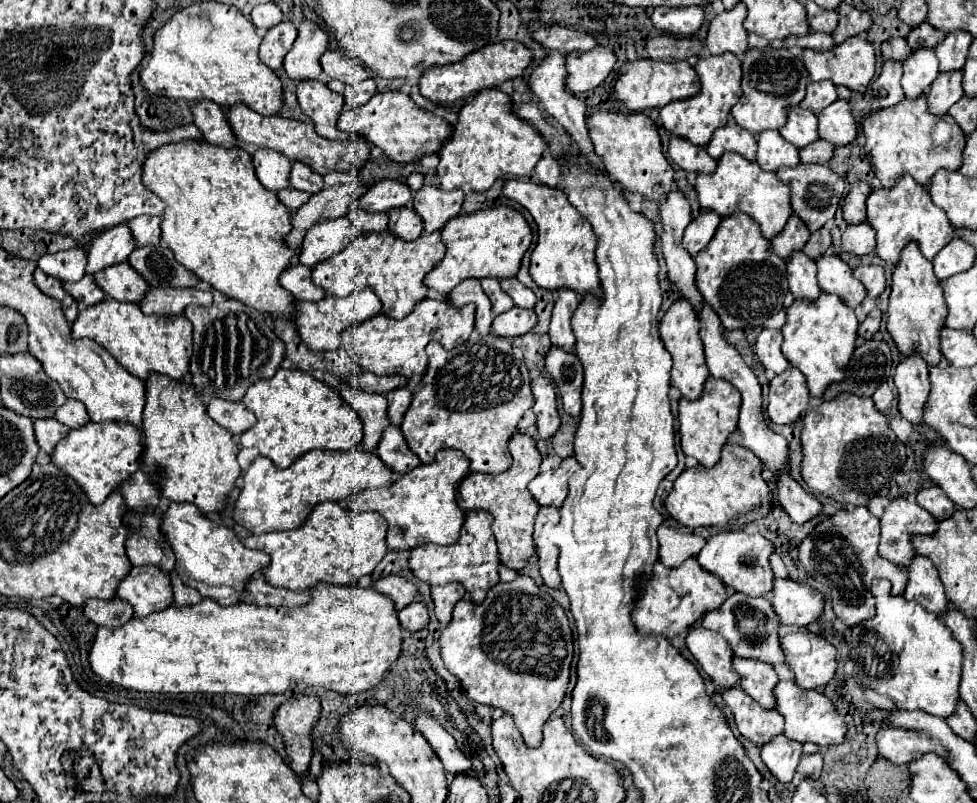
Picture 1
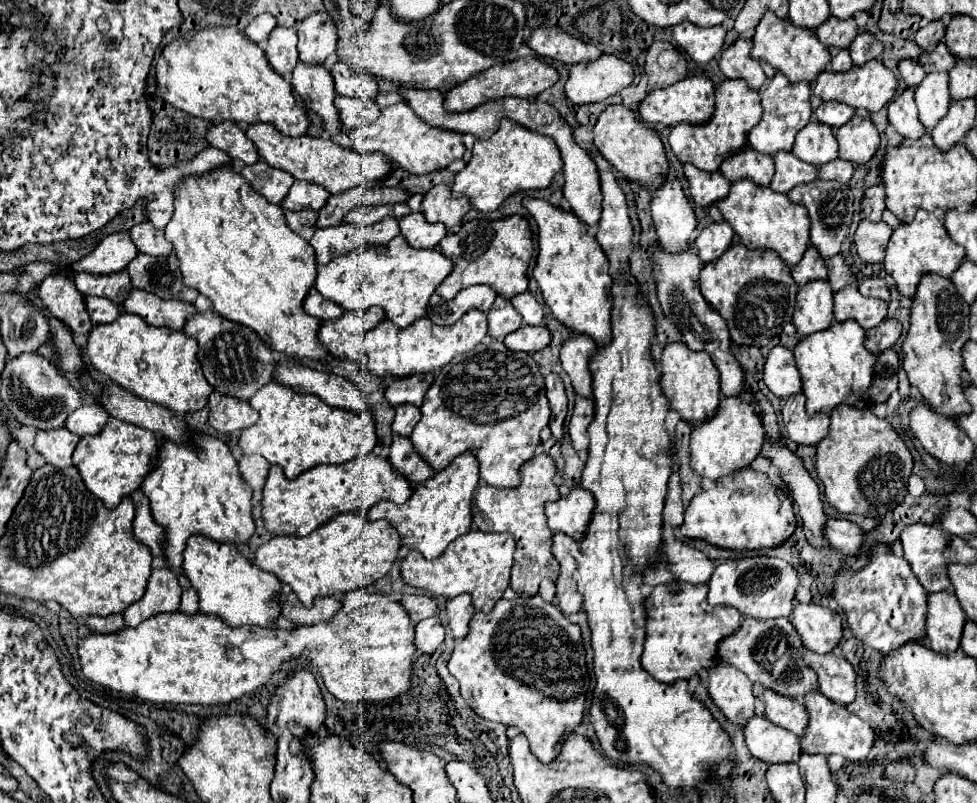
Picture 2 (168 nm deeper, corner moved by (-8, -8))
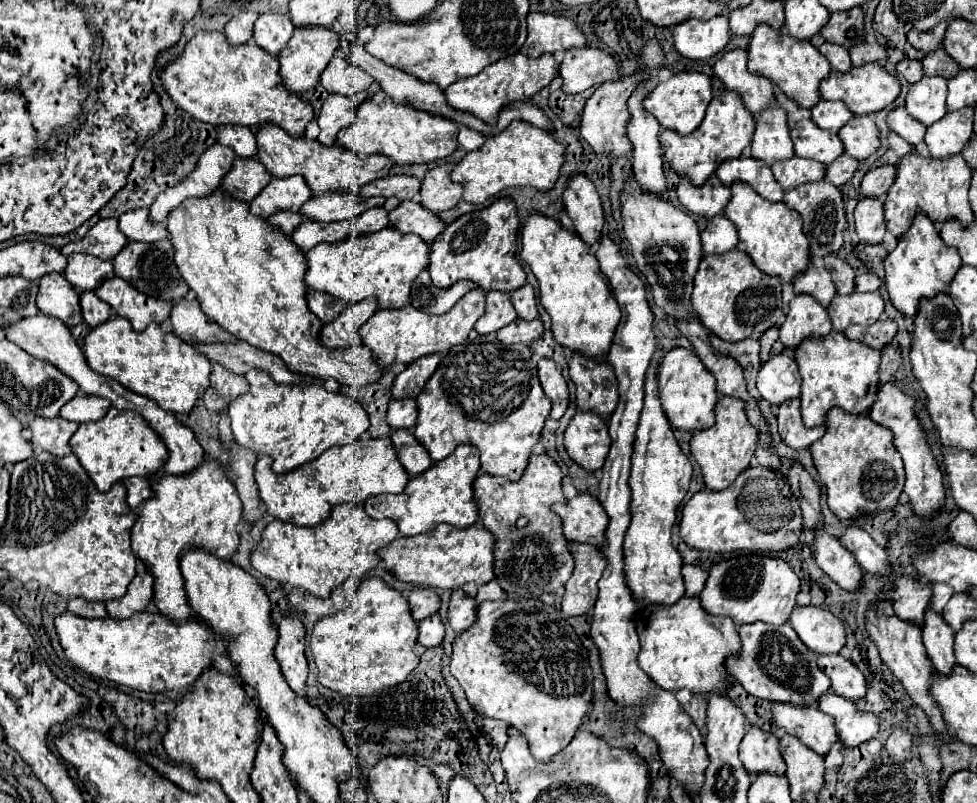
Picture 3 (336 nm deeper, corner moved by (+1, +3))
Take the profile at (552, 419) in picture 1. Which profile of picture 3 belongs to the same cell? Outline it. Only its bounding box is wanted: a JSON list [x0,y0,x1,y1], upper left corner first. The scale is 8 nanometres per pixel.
[539,358,569,420]

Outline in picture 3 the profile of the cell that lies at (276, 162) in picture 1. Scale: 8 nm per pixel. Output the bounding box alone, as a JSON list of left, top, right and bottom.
[221,156,273,202]

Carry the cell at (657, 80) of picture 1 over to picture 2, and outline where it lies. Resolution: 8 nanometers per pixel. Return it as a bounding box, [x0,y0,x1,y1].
[638,75,714,127]

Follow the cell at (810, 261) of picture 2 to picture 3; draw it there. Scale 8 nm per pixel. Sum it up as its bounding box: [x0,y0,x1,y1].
[793,262,835,306]

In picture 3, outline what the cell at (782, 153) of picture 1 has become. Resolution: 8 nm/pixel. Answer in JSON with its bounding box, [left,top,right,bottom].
[771,156,825,190]

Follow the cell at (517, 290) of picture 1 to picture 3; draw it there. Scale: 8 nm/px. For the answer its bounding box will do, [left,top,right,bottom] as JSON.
[511,284,537,320]

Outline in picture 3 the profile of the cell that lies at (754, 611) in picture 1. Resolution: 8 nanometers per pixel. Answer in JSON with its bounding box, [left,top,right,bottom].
[727,622,831,704]

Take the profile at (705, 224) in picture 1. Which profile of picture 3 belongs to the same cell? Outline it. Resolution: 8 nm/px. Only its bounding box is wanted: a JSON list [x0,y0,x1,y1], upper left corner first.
[701,214,739,254]

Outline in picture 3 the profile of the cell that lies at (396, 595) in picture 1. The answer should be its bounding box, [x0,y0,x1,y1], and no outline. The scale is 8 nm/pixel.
[407,588,441,622]

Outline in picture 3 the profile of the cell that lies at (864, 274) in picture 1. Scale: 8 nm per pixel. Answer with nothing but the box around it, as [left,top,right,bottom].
[855,272,881,292]

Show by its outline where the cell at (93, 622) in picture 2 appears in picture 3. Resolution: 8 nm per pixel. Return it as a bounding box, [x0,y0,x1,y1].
[67,598,107,618]

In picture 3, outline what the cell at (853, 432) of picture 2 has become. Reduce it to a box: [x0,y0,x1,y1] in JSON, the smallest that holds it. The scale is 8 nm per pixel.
[811,408,905,520]

